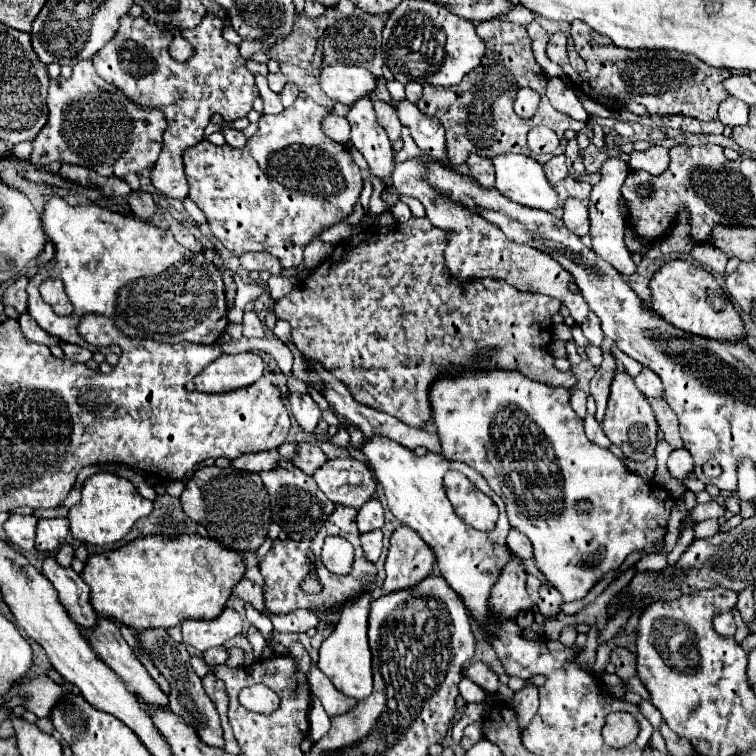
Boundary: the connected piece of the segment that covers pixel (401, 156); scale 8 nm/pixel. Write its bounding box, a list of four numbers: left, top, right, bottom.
[395,128,421,164]

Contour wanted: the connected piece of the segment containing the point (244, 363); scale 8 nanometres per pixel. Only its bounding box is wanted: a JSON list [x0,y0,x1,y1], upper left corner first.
[195,352,263,392]

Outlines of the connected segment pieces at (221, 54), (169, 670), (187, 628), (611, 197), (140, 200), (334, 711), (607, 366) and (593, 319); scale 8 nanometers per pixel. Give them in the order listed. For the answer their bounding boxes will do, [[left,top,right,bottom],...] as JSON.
[[93,14,259,200],[141,628,223,748],[181,608,243,652],[589,157,635,276],[127,190,155,220],[307,662,355,716],[591,348,617,422],[581,312,603,344]]

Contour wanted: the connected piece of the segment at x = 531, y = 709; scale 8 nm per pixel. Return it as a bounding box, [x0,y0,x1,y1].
[509,684,539,730]

